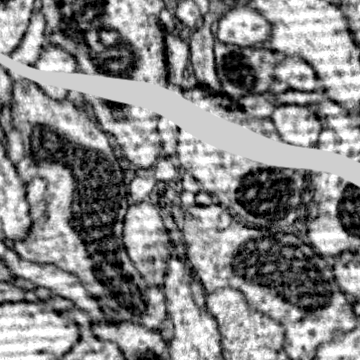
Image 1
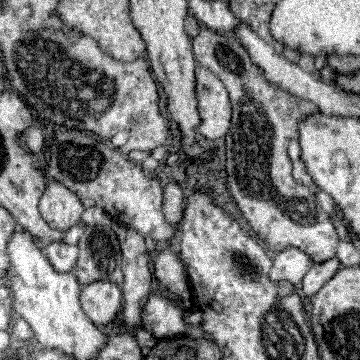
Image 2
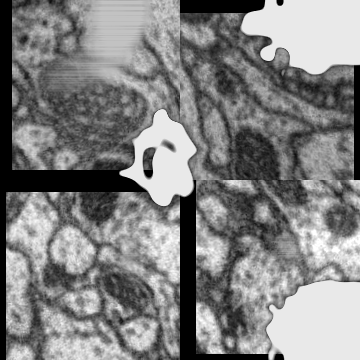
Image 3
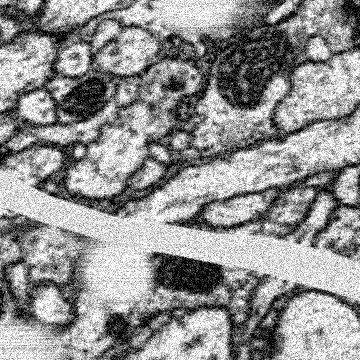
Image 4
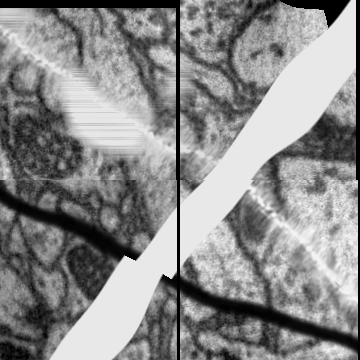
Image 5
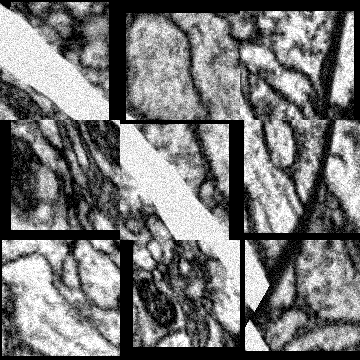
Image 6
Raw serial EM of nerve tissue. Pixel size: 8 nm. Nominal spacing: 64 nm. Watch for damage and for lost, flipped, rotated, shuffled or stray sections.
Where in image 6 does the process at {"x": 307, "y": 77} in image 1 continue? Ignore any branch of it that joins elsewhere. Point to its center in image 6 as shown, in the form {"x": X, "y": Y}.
{"x": 111, "y": 321}

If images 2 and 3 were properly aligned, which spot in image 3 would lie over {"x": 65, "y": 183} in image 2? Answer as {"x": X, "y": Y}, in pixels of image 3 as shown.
{"x": 79, "y": 222}

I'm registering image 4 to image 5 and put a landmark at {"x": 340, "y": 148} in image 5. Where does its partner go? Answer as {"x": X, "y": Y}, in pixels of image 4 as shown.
{"x": 247, "y": 357}

